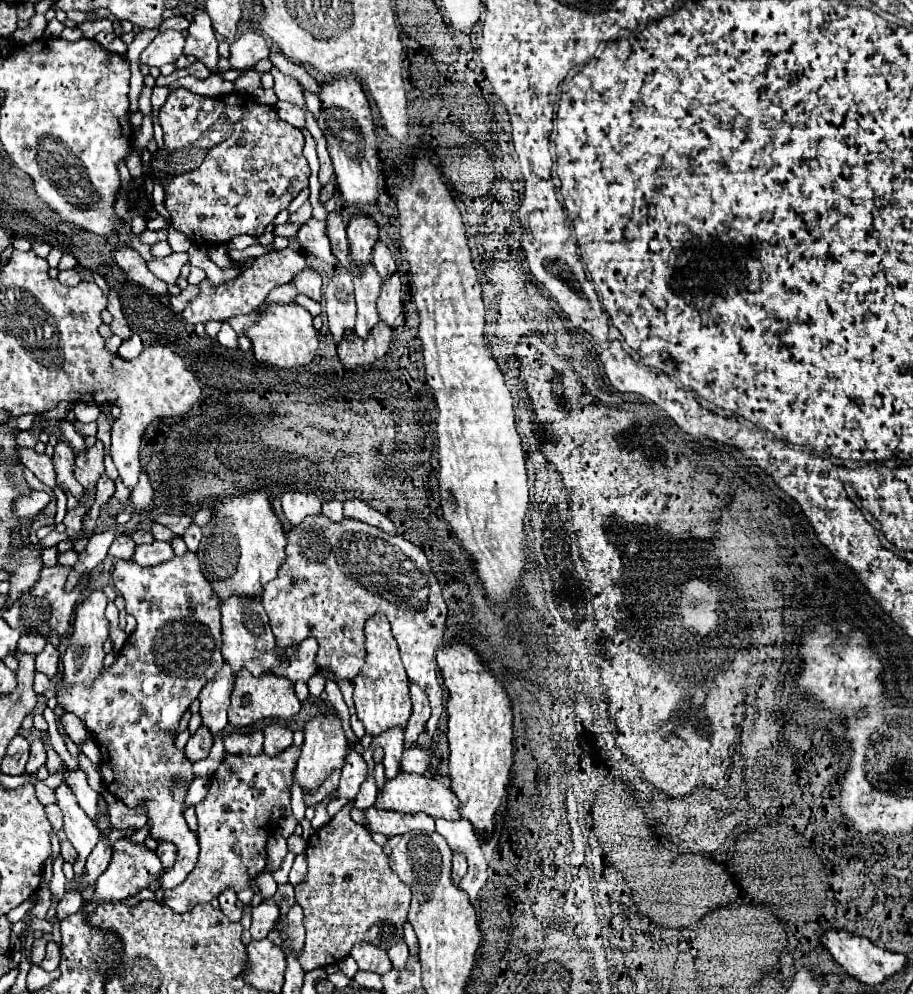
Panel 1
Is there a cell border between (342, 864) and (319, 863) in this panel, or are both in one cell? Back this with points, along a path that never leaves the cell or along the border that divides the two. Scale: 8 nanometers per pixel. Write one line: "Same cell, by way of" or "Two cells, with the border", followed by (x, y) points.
Same cell, by way of (330, 865)

